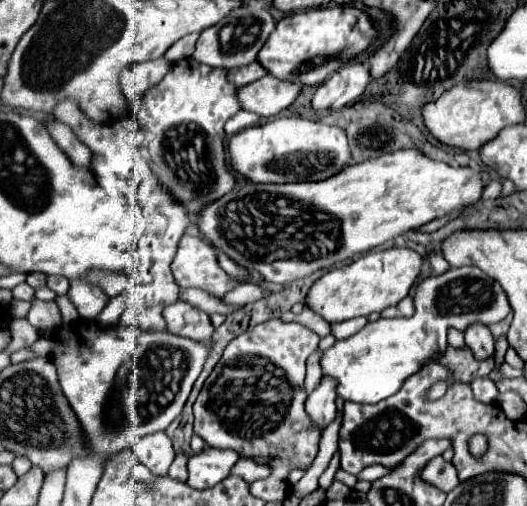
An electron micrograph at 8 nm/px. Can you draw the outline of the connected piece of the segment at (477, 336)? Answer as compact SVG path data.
M470 326L466 330L466 346L476 360L488 360L494 354L494 338L486 326Z

